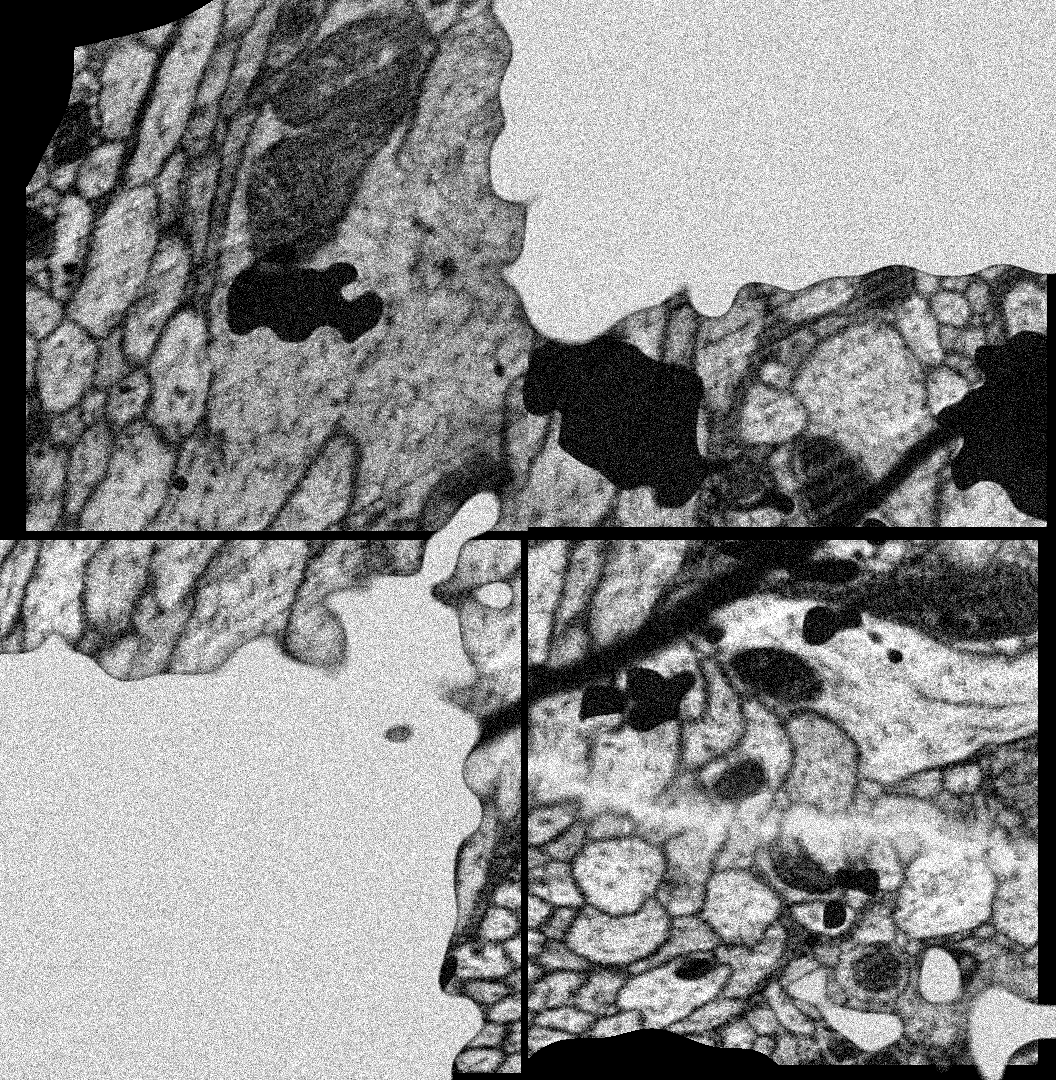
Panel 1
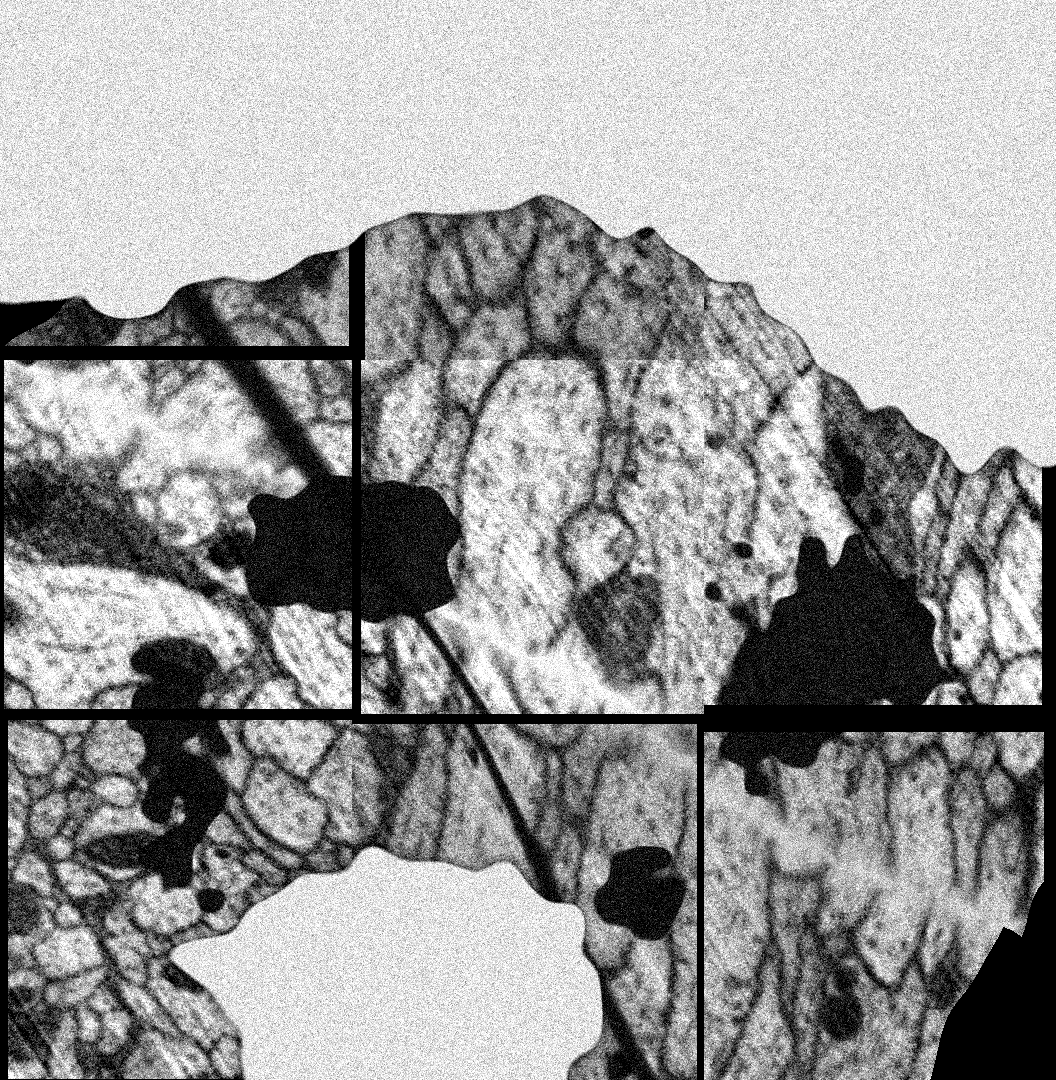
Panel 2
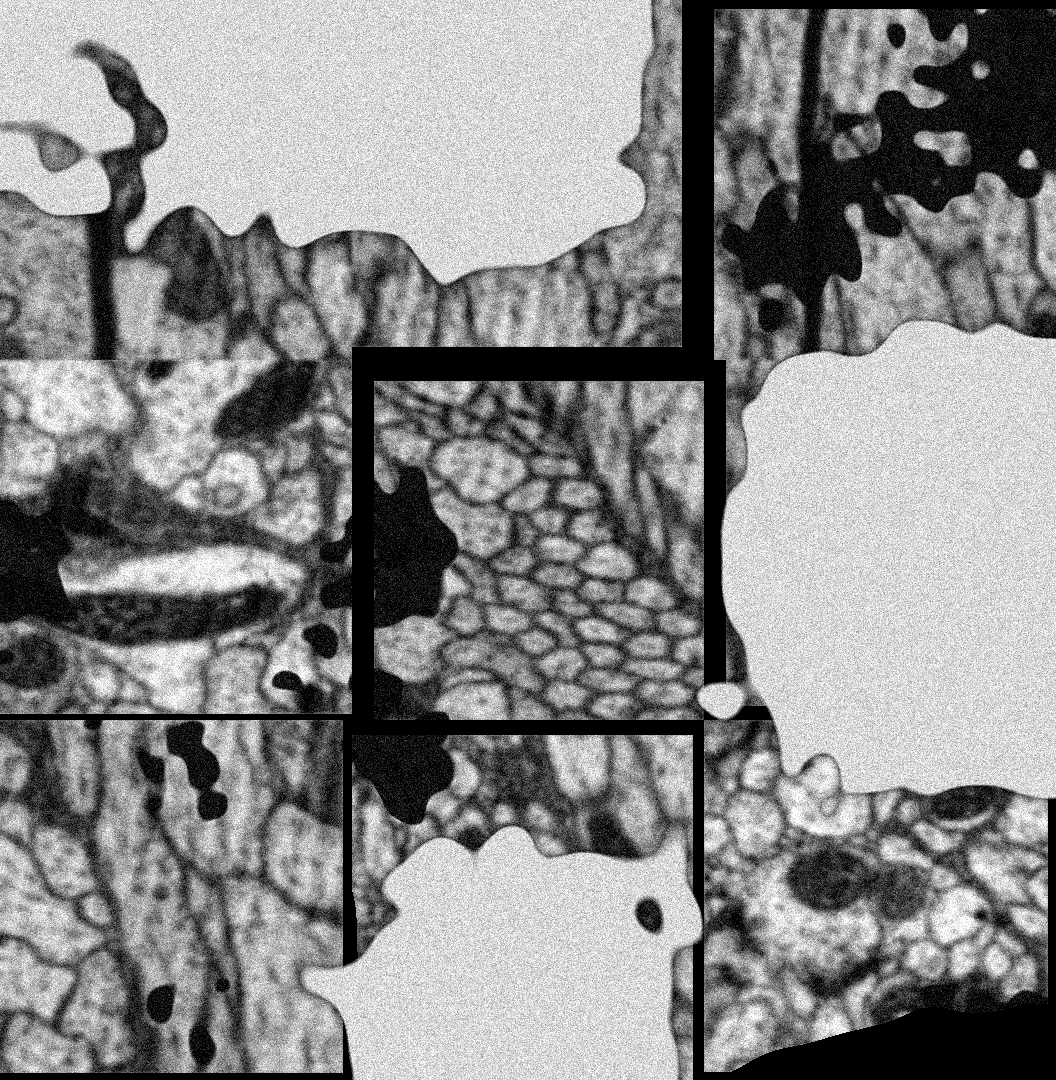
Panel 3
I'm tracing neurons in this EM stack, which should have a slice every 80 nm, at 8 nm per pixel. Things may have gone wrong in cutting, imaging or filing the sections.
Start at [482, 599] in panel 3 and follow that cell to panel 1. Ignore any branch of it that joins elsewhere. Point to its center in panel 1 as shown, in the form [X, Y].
[598, 996]

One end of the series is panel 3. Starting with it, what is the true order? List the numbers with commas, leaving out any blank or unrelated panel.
3, 2, 1

